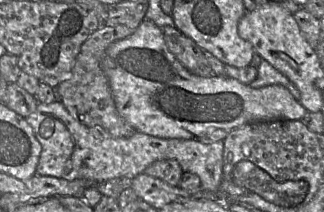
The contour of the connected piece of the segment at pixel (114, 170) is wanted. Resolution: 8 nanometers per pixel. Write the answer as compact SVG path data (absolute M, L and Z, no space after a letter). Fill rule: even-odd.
M59 101L39 103L35 111L25 118L36 139L41 144L41 153L36 175L75 180L90 180L98 186L116 178L133 179L158 160L176 160L184 172L196 174L201 188L217 192L223 173L224 142L204 144L197 139L165 139L140 132L130 137L113 137L102 128L88 127L73 116Z

